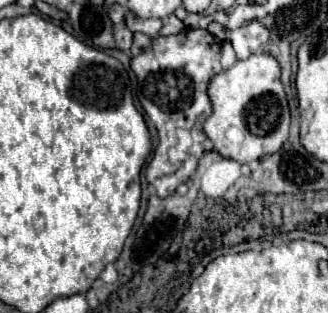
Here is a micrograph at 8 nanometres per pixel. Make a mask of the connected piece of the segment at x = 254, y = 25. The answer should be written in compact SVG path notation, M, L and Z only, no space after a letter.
M253 19L239 29L229 31L227 39L233 43L237 59L247 59L249 55L261 51L263 45L269 41L269 29L265 23Z

